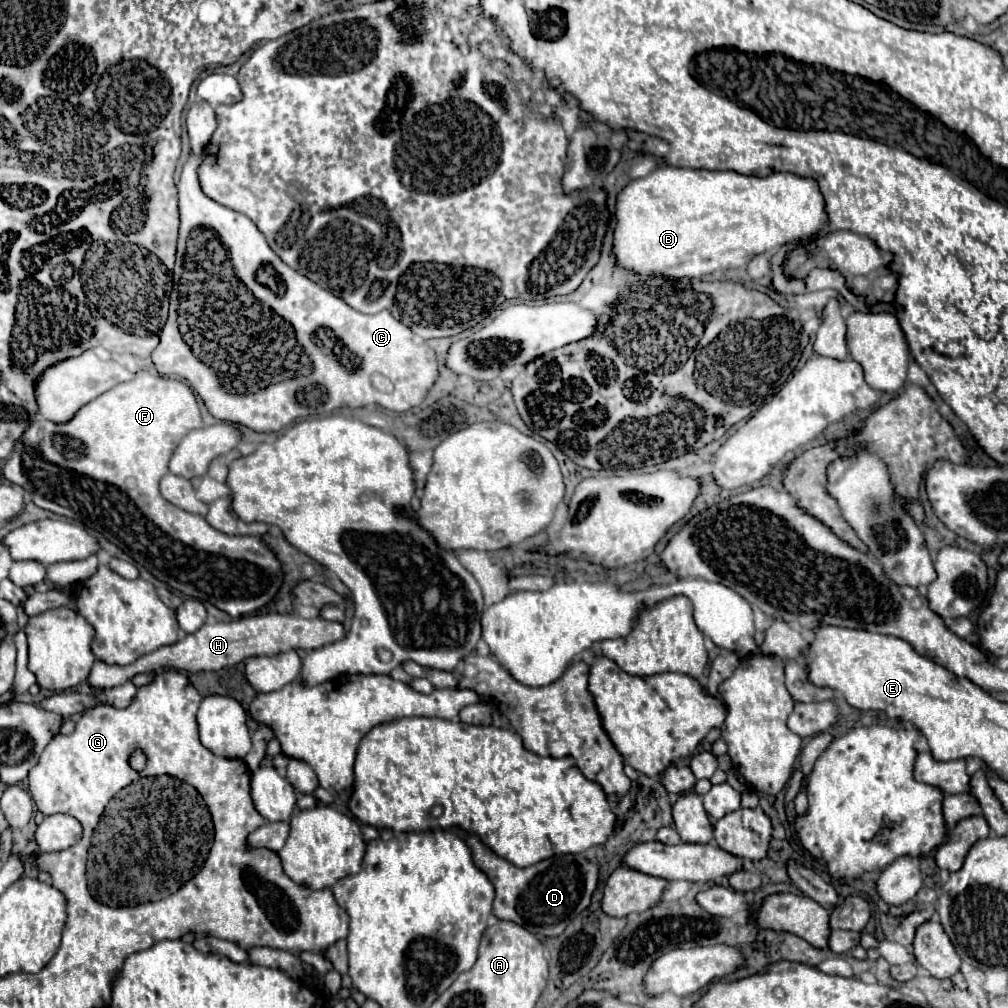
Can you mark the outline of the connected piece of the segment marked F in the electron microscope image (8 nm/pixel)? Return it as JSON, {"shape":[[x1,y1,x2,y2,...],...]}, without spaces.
{"shape":[[142,370,134,380,122,382,96,400,84,404,74,418,64,424,46,418,32,420,26,432,18,438,2,470,4,478,20,486,38,508,72,518,84,528,100,532,106,540,116,544,122,552,132,556,140,566,174,590,210,602,238,618,256,612,276,596,282,584,280,562,260,542,260,538,228,536,218,532,202,516,174,508,174,504,166,502,158,492,158,484,168,472,168,462,176,444,186,432,202,426,196,396,184,382]]}

